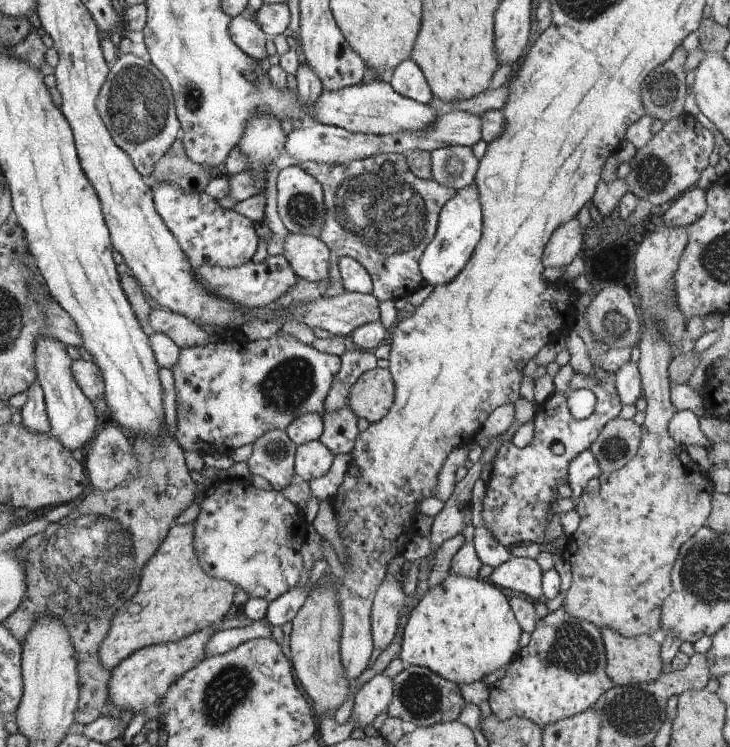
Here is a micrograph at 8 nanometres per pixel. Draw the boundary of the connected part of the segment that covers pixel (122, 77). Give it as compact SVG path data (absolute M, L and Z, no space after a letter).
M127 53L120 55L111 68L110 78L99 94L98 110L115 142L128 153L143 176L154 174L160 159L181 137L182 122L176 112L171 83L152 62Z

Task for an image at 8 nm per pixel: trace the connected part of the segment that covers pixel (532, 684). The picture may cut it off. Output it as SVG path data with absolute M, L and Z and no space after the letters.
M563 604L536 621L529 644L520 649L505 676L488 686L488 704L498 720L522 717L543 729L594 706L600 695L615 685L606 674L606 667L607 654L600 629L570 616Z

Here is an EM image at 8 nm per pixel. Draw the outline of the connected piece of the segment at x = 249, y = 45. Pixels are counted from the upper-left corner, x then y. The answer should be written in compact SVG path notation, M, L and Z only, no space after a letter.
M238 15L232 18L230 30L235 43L248 56L258 62L268 59L269 55L266 52L266 40L268 37L254 19L246 19L243 15Z

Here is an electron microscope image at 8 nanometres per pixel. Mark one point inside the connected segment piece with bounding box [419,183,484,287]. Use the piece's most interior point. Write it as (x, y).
(460, 230)

